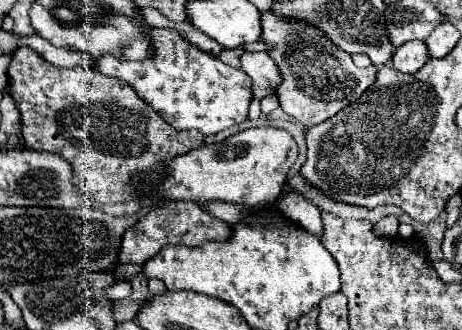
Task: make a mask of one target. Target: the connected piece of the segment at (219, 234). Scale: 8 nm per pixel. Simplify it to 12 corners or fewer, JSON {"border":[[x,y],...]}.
{"border":[[192,202],[152,208],[124,232],[120,262],[168,244],[226,240],[230,226]]}

